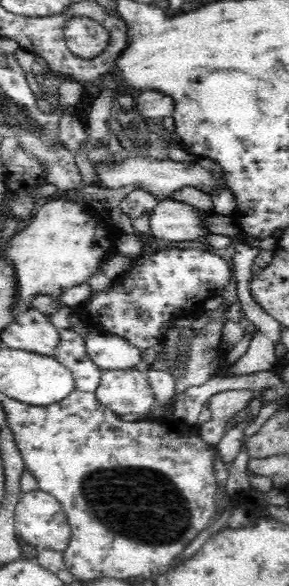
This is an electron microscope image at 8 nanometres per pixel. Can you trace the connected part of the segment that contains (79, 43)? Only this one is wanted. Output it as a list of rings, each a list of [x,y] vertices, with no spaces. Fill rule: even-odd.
[[[66,23],[66,43],[68,43],[68,50],[72,54],[86,58],[96,57],[104,51],[106,44],[108,43],[108,33],[104,29],[94,29],[94,25],[70,25]],[[70,29],[76,29],[76,37],[88,37],[88,39],[72,39],[72,31]]]

